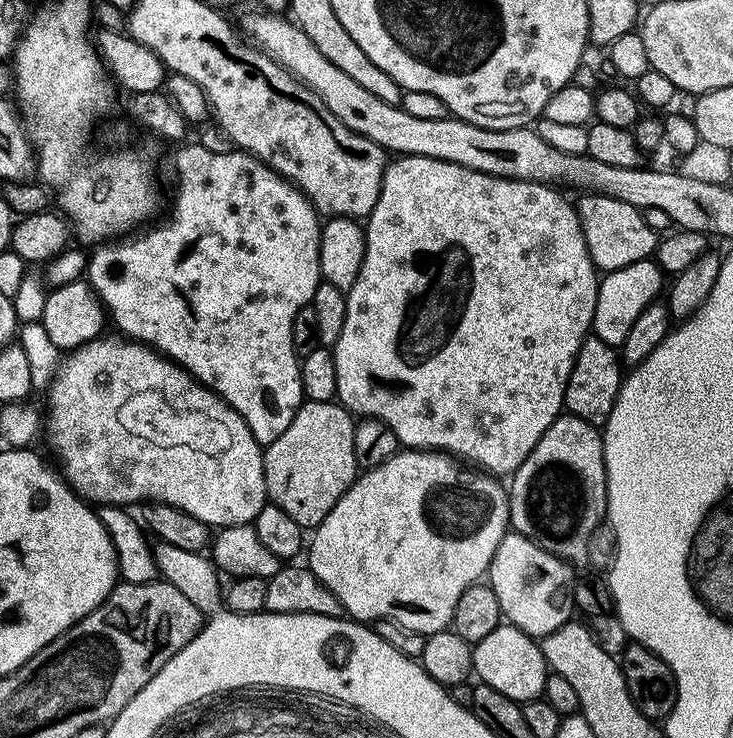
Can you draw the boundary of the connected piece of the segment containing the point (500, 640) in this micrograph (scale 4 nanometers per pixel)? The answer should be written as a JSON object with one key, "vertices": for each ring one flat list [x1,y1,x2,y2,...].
{"vertices":[[501,622,486,638,474,645,472,671,475,679,486,686,494,686,506,698,517,702,539,700,544,695,546,678,550,671,539,643,514,625]]}

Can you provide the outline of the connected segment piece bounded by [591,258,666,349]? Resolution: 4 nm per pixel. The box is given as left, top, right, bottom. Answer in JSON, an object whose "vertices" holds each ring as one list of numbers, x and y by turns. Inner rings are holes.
{"vertices":[[649,258,642,262,630,262,630,266,622,266,613,272,603,273,602,279,596,285,596,305,591,331,602,342,610,347,619,349,622,342,626,342,626,334,630,326,634,326,634,318,657,301,659,294,666,284,665,273,661,272,655,259],[661,287,661,288,660,288]]}

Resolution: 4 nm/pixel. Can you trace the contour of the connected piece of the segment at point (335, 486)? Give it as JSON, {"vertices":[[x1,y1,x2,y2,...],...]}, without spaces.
{"vertices":[[304,400,290,421,290,426,286,426,286,431,263,449,264,481,268,500,286,510,286,514,290,514,290,518,294,518,300,528,314,530,318,527,326,518,326,514,334,510,338,498,342,498,342,494,346,494,348,487,356,480,358,469,354,458,355,429,356,420,353,413,343,404,331,400]]}

